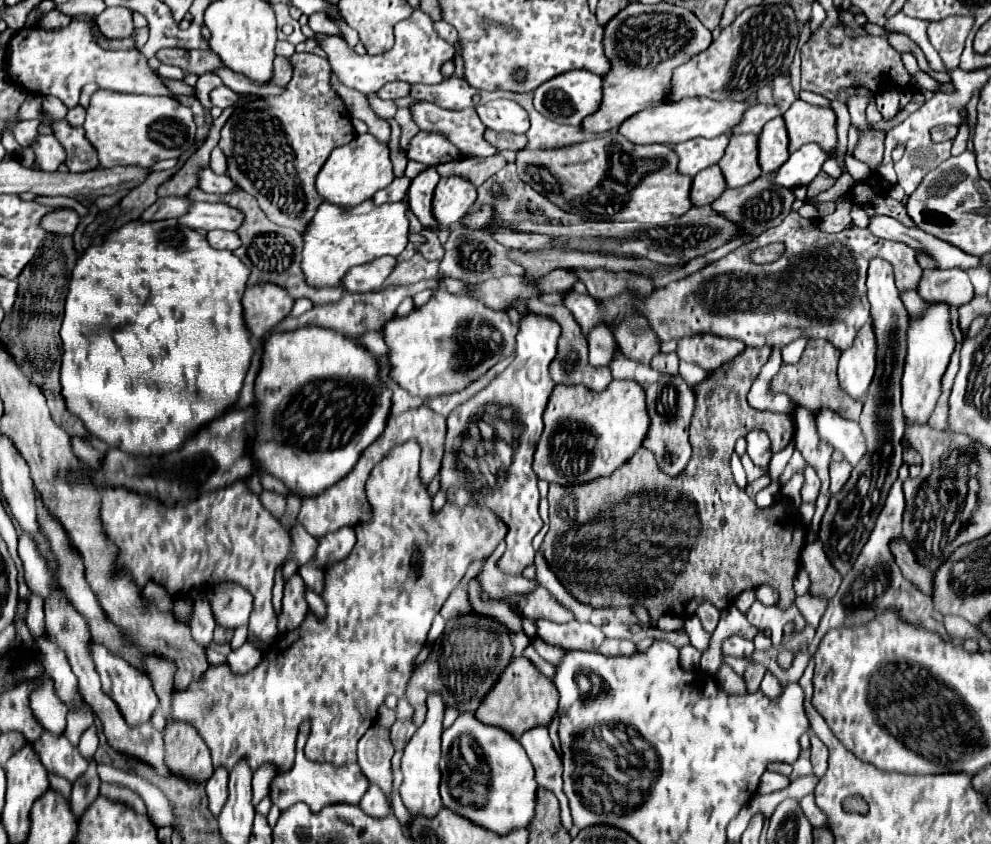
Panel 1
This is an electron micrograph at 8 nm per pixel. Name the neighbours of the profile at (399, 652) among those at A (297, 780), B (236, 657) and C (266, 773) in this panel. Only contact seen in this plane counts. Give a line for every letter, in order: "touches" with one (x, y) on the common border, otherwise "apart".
A: touches (304, 753)
B: touches (247, 672)
C: touches (265, 763)

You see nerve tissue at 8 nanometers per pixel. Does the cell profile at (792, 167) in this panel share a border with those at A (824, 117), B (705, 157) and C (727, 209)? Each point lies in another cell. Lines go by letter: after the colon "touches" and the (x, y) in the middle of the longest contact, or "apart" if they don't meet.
A: touches (811, 142)
B: apart
C: touches (779, 184)

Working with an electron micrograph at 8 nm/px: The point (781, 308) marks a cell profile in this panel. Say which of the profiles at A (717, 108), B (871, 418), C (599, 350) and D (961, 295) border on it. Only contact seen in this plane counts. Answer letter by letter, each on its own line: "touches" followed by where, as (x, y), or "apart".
A: apart
B: touches (892, 270)
C: touches (605, 326)
D: touches (919, 278)

